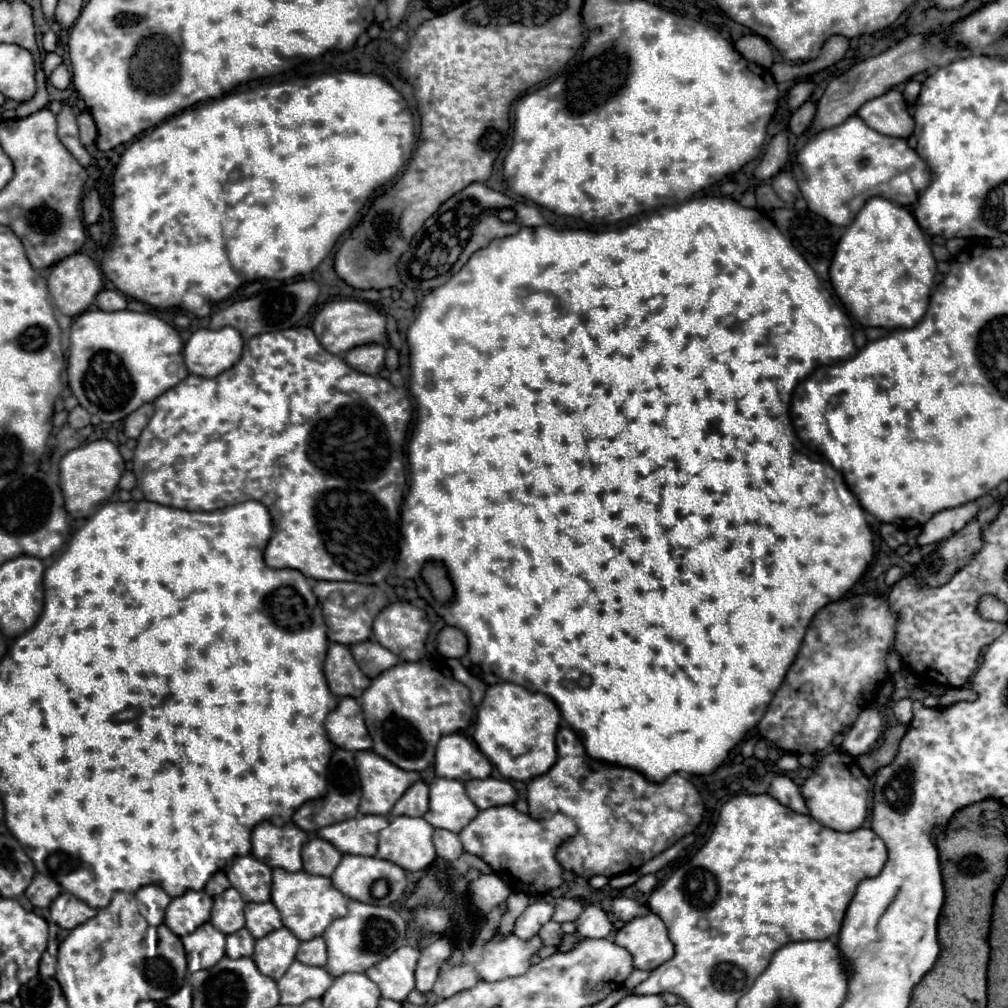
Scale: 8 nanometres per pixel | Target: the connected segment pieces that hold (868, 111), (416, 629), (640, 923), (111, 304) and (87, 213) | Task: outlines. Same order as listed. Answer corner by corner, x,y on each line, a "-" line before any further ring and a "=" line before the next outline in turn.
890,89
884,95
866,101
858,109
858,117
862,117
868,127
876,129
882,135
906,139
914,129
912,117
906,111
906,101
896,89
=
396,601
384,607
374,619
374,639
400,659
422,659
430,621
424,609
=
646,913
628,921
616,931
614,943
632,955
634,969
646,971
652,971
660,963
672,959
674,951
662,919
654,913
=
102,289
96,297
96,305
102,311
120,311
126,309
126,297
116,289
=
90,191
84,201
82,201
82,209
84,209
84,221
86,225
94,225
100,219
100,211
102,211
102,203
96,191

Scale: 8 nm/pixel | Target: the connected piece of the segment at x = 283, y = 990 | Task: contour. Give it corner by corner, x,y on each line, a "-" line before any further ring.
294,961
278,981
280,1003
300,1005
308,999
320,999
324,991
332,985
332,979
334,977
324,967
312,967

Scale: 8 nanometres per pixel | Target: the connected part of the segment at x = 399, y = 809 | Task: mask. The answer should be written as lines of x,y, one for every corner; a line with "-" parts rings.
418,779
408,791
396,801
392,815
412,815
422,817
428,811
428,785

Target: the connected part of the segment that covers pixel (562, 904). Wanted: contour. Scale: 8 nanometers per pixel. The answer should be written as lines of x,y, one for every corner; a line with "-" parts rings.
556,899
556,913
552,919
556,919
558,923
564,921
574,921
582,911
582,905
574,899

